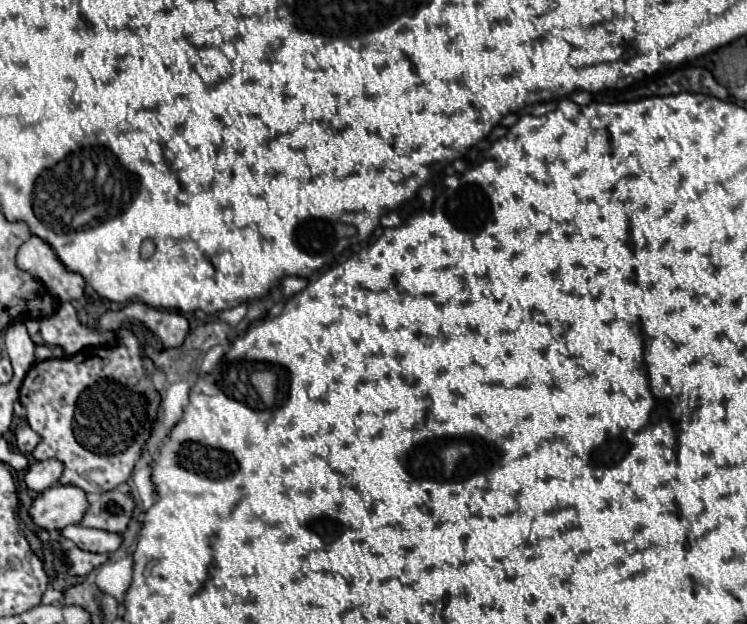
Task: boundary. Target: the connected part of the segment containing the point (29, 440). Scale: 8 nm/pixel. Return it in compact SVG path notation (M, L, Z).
M20 424L18 432L16 432L16 444L18 450L24 454L30 454L38 444L40 444L40 434L36 434L28 424Z

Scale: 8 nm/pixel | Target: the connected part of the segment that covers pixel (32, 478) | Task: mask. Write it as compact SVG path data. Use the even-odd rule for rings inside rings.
M50 458L44 462L32 462L24 476L26 486L34 492L44 492L46 488L58 484L62 470L64 470L64 464L56 458Z

